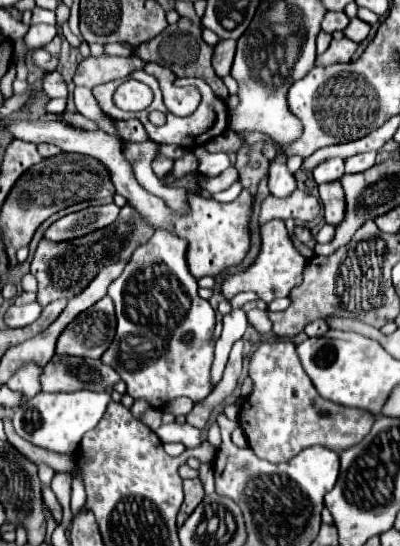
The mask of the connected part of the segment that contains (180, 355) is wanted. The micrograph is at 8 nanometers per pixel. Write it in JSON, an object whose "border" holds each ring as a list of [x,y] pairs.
{"border":[[[159,227],[153,237],[143,243],[127,263],[117,281],[109,285],[109,297],[117,311],[117,335],[101,361],[115,367],[121,379],[127,383],[127,393],[133,399],[145,399],[151,407],[165,405],[177,397],[189,397],[199,403],[211,393],[211,365],[213,365],[213,327],[215,311],[209,301],[197,295],[197,281],[187,267],[187,241],[177,237],[165,227]]]}

